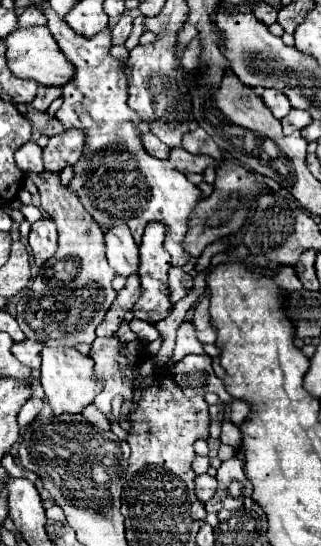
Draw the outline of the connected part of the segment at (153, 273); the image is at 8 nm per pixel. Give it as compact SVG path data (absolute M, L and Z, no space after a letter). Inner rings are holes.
M150 222L144 230L142 244L140 244L140 284L142 284L142 294L138 302L132 308L134 318L146 320L146 322L158 322L168 316L172 310L168 302L168 268L170 268L170 254L164 250L164 236L166 236L166 226L162 222Z

